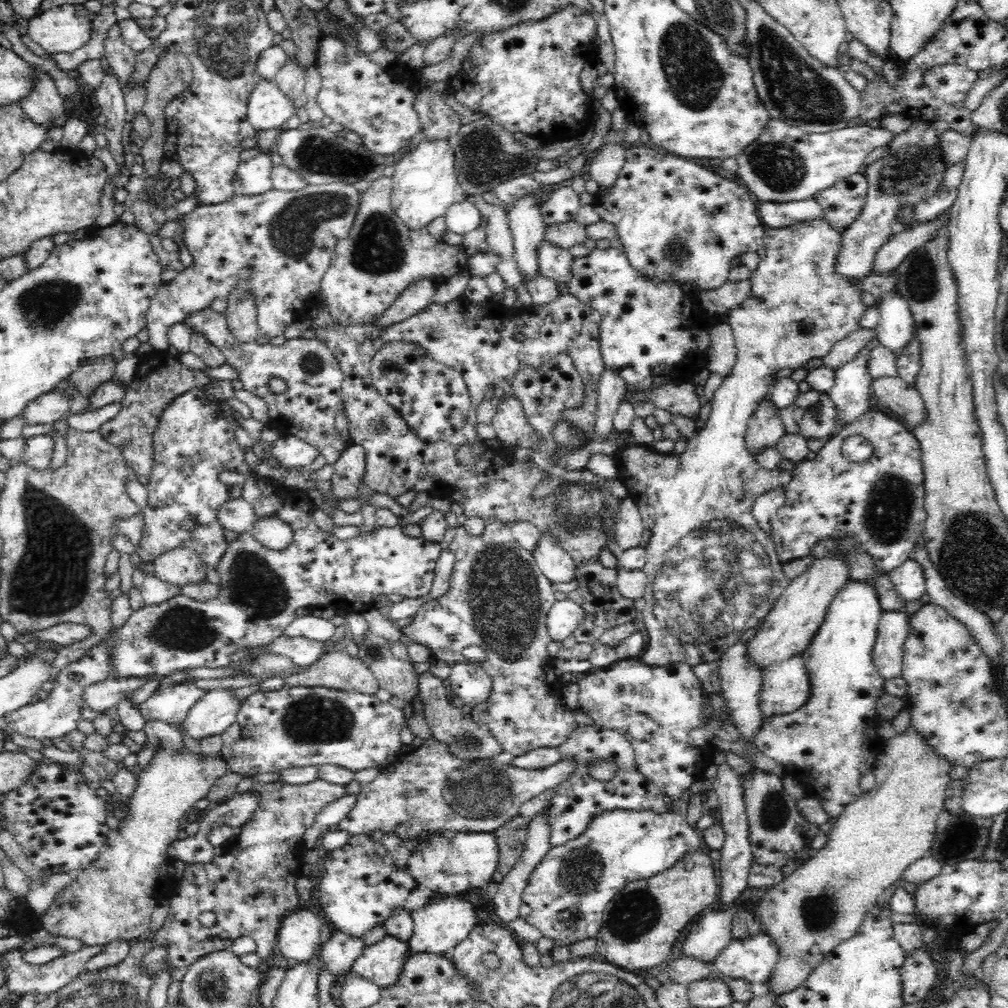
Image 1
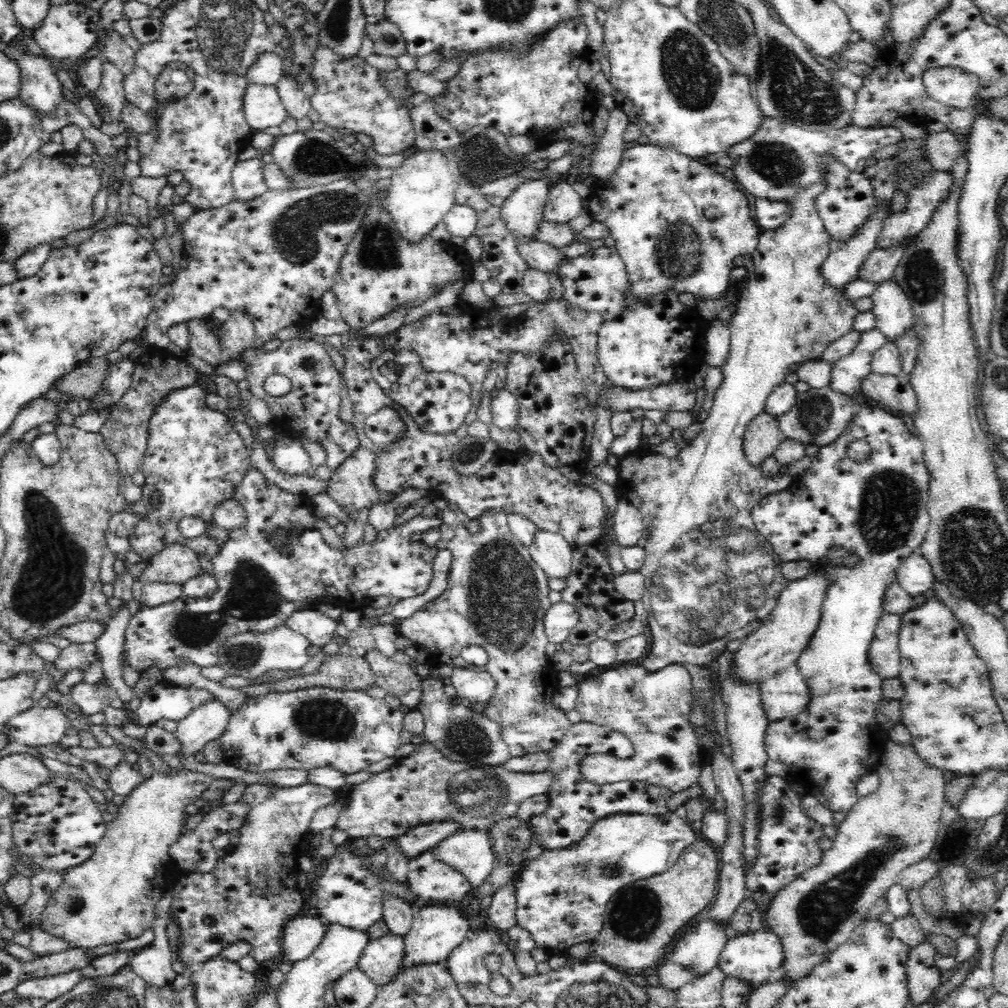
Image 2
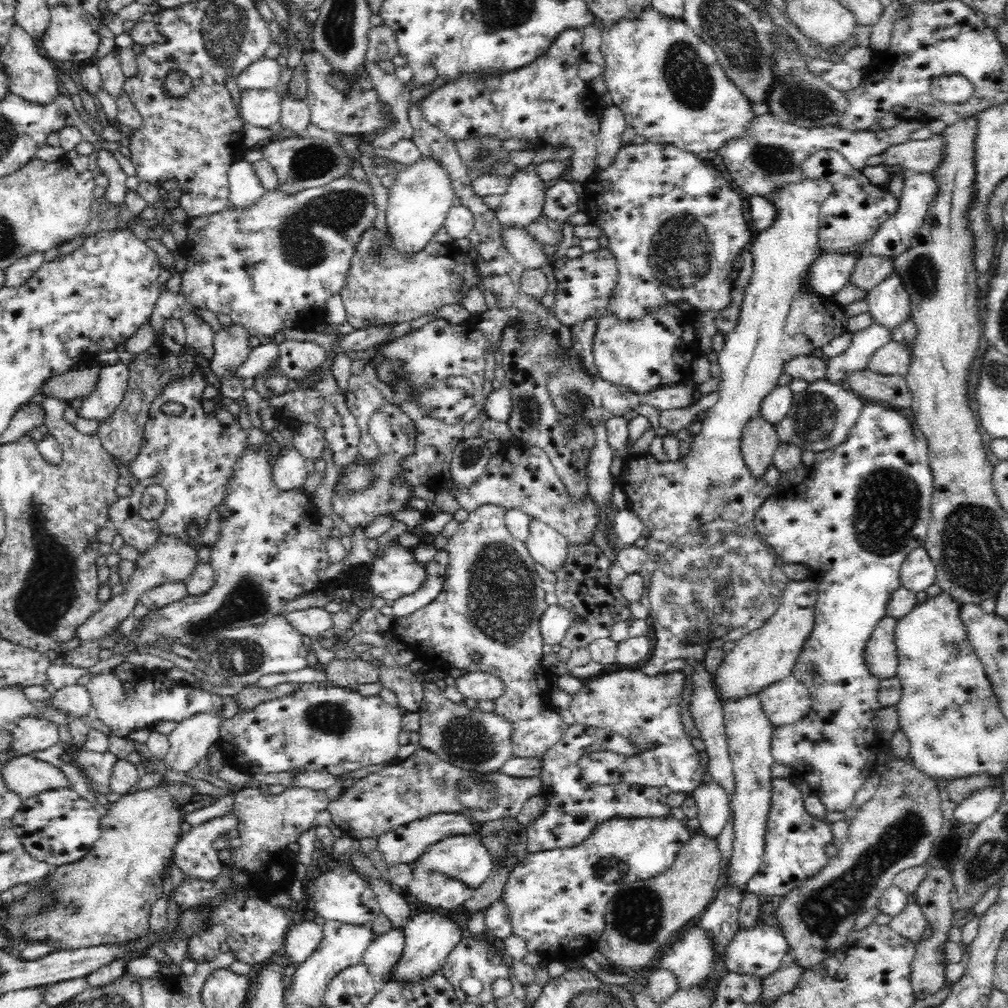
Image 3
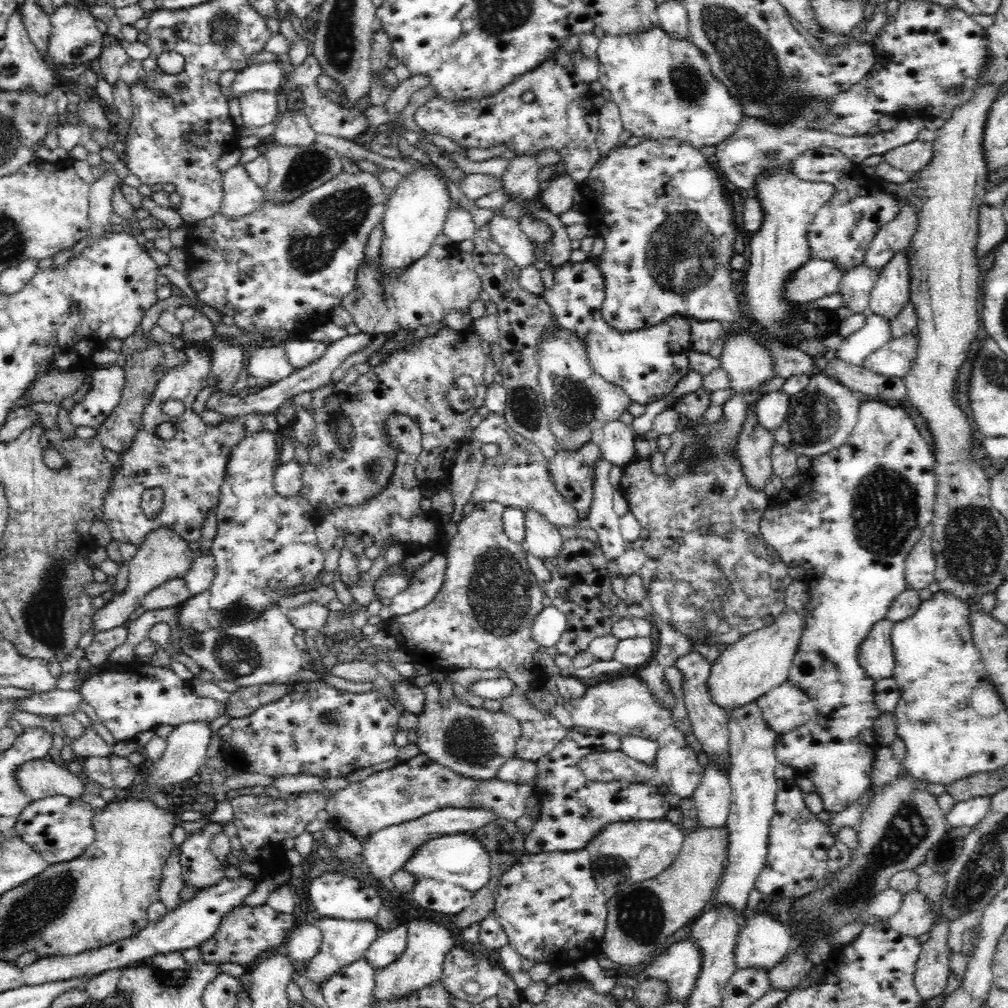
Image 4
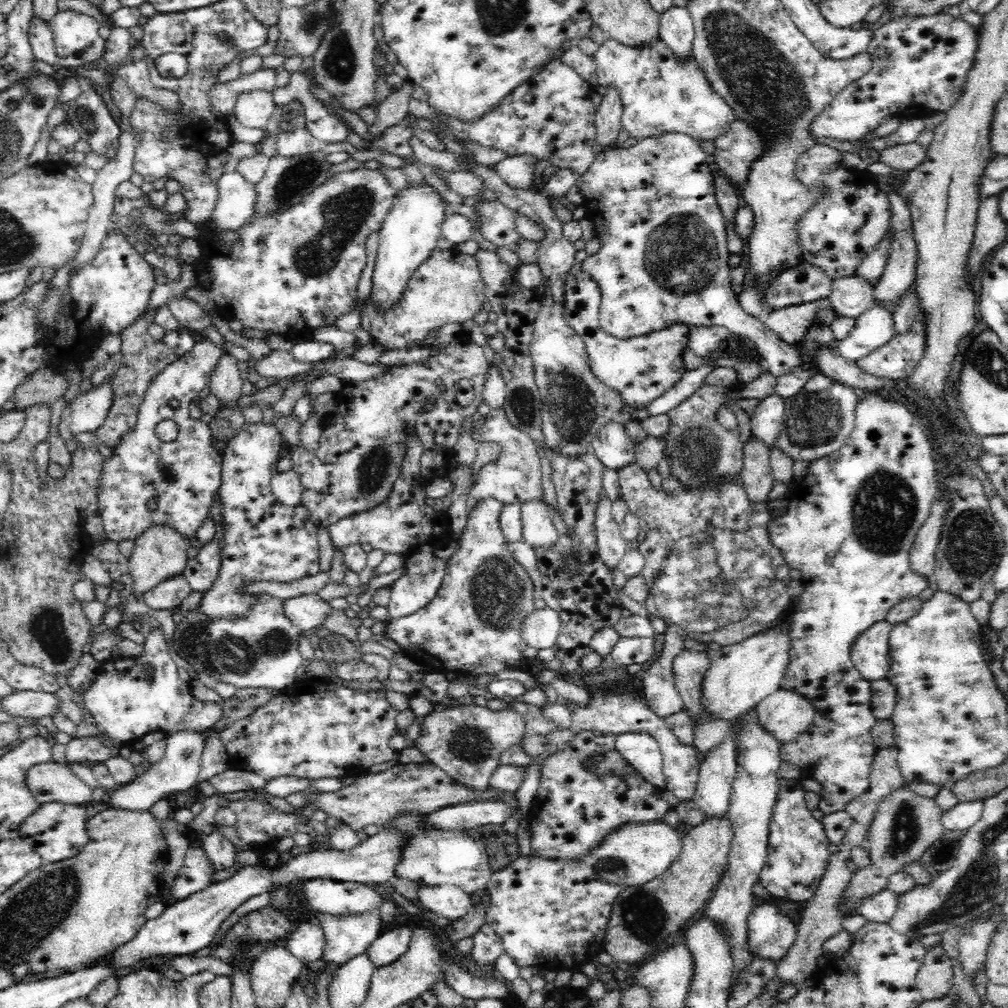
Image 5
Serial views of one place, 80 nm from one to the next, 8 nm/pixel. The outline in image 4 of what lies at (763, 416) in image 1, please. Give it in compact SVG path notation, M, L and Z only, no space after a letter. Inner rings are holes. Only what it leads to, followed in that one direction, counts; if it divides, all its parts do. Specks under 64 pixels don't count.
M749 406L737 442L737 453L746 482L752 489L764 490L766 481L773 474L772 448L776 444L775 433L758 423L756 406Z

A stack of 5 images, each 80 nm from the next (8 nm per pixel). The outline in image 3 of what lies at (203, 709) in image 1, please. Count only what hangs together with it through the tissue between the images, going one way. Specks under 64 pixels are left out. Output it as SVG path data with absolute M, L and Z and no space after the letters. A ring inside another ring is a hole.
M220 711L215 713L198 713L186 720L182 720L169 735L171 748L162 761L173 771L187 775L196 774L198 763L206 758L209 748L218 742L221 736L220 726L222 726L222 723Z

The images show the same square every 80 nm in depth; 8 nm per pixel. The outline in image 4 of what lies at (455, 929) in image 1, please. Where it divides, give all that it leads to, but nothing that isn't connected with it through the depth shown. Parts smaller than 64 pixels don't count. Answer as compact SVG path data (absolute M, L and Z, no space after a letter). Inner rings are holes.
M424 917L410 921L407 929L405 951L398 957L398 960L391 962L382 970L375 971L376 984L371 1003L400 998L409 992L419 991L441 978L446 955L456 946L454 932L446 928L441 921L434 922L433 919Z

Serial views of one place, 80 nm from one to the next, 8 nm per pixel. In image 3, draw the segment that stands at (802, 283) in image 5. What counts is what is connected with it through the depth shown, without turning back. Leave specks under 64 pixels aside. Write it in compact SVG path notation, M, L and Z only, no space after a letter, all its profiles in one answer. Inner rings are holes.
M824 253L815 261L807 275L807 290L817 296L832 298L849 284L850 276L860 258L854 253Z

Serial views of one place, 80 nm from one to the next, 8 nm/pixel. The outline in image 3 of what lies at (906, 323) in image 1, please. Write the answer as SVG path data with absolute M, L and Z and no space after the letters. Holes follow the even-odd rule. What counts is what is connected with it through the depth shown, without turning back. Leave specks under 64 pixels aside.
M896 267L890 276L870 290L866 300L872 319L890 332L911 316L911 301L902 279L896 275Z

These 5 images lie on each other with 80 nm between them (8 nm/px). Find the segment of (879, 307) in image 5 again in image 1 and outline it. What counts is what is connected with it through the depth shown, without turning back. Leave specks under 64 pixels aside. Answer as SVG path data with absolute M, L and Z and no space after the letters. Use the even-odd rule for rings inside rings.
M878 336L871 340L852 361L834 370L834 386L829 396L834 401L837 415L835 416L835 430L839 430L856 422L862 414L874 408L870 404L873 393L870 388L872 377L867 369L870 349L879 344Z

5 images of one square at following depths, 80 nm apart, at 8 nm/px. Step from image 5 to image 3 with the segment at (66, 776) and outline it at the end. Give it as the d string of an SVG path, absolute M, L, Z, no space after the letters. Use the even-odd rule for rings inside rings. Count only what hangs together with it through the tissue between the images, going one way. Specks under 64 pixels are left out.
M31 756L10 759L2 768L2 777L8 790L16 793L22 801L54 788L71 788L60 769Z

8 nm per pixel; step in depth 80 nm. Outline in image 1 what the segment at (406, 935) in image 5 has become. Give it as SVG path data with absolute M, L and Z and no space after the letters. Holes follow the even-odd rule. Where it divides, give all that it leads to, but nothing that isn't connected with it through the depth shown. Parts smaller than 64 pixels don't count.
M386 935L380 942L366 945L352 967L362 978L386 988L400 978L409 956L408 943Z

